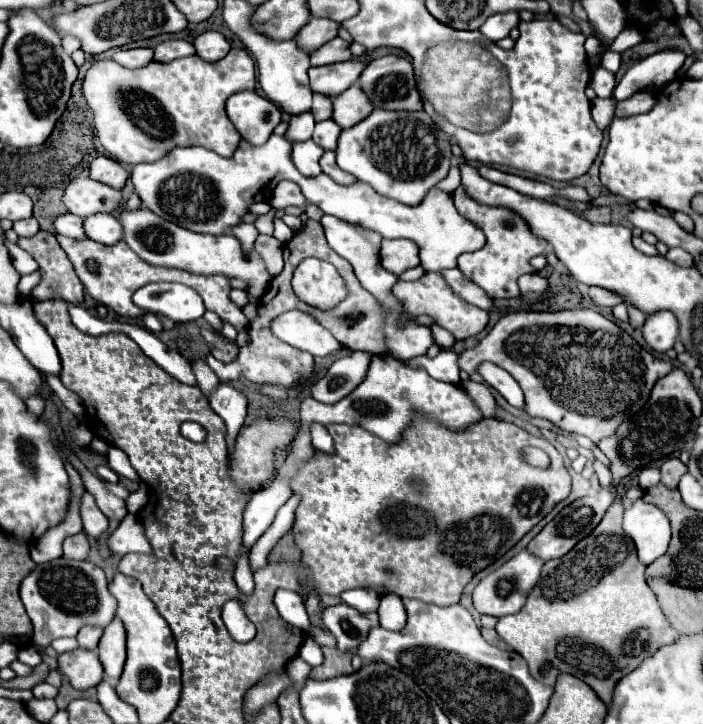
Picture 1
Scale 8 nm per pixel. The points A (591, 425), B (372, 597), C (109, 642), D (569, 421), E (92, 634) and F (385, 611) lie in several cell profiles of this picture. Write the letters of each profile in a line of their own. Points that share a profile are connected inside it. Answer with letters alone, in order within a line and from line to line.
A D
B
C
E
F

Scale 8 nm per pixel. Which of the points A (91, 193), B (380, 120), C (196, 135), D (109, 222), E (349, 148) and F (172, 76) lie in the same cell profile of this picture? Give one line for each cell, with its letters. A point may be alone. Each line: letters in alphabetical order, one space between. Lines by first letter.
A
B E
C F
D

